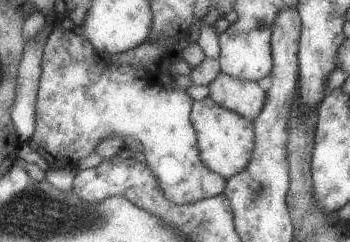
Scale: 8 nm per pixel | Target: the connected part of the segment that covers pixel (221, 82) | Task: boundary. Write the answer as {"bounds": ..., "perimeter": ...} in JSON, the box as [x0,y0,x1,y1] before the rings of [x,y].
{"bounds":[209,72,267,120],"perimeter":[[[222,72],[210,85],[209,94],[217,104],[255,120],[267,104],[267,91],[257,81],[241,80]]]}

